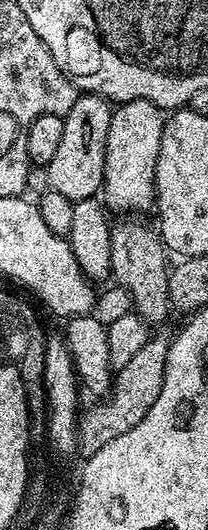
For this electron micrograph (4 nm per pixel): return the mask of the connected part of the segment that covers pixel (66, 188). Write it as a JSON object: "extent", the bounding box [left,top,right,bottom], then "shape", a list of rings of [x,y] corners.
{"extent":[44,95,111,201],"shape":[[[79,95],[64,118],[64,134],[52,162],[44,165],[49,191],[62,194],[72,201],[95,199],[102,191],[104,178],[104,150],[108,142],[111,101],[105,96]]]}

